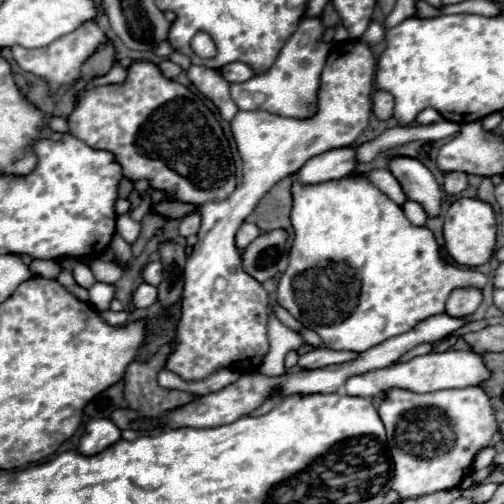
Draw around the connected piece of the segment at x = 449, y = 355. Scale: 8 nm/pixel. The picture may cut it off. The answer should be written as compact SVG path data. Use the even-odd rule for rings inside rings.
M447 350L447 352L429 352L425 356L415 356L413 360L407 360L407 362L395 362L395 364L389 364L387 368L349 376L343 388L349 396L373 398L391 388L401 388L401 390L411 390L411 392L435 392L435 390L445 390L445 388L477 386L487 378L489 378L489 370L485 368L481 356L477 356L475 352Z

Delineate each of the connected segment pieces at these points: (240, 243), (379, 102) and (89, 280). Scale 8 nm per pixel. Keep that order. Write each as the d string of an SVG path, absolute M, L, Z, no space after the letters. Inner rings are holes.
M245 222L245 224L239 228L239 232L237 232L237 248L245 250L259 234L261 234L261 232L259 232L259 228L257 228L255 224Z
M377 90L373 94L373 114L379 120L389 120L393 116L393 96L385 90Z
M77 262L77 264L75 264L75 268L73 268L73 276L75 276L77 284L83 286L83 288L91 288L91 286L95 284L95 278L93 278L91 268L89 268L87 264L83 264L83 262Z

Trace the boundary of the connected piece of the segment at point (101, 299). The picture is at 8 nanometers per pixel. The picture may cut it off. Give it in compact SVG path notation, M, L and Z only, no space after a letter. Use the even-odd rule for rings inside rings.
M97 282L97 290L95 290L95 286L93 286L89 292L91 292L91 296L97 294L97 310L109 310L109 302L111 302L113 296L115 296L115 284Z

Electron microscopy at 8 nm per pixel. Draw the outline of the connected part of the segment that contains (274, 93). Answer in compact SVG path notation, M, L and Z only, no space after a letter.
M303 18L303 24L281 48L275 64L265 74L257 74L247 82L231 84L231 98L239 110L267 110L287 118L311 118L317 114L317 92L321 86L321 70L325 66L331 44L323 44L323 24L319 18Z

